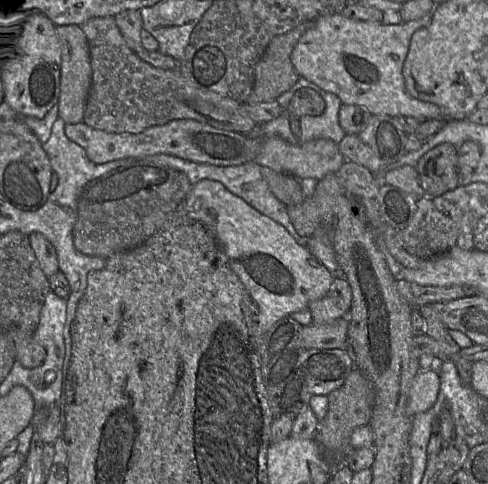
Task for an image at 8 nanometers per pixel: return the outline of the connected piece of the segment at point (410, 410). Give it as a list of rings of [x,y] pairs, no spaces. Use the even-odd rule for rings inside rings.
[[[429,369],[420,370],[409,392],[407,413],[410,417],[433,407],[440,392],[440,375]]]

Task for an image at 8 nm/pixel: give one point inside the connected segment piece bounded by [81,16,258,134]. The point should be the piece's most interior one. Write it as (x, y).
(127, 95)

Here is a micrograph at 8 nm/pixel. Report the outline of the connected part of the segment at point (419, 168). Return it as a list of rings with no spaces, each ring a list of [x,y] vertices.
[[[441,143],[419,158],[415,167],[425,196],[435,198],[459,186],[457,148]]]

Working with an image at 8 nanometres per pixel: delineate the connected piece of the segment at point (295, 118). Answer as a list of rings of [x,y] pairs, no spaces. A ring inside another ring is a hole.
[[[300,88],[292,96],[288,106],[290,130],[299,138],[299,119],[302,116],[320,116],[325,111],[325,102],[321,96],[309,88]]]

